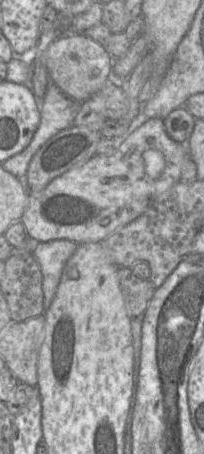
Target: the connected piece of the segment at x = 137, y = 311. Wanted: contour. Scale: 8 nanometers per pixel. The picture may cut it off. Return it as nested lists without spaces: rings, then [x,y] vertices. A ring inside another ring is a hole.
[[[119,268],[118,276],[125,306],[130,318],[142,318],[154,294],[155,287],[150,280],[136,277],[131,268]]]

